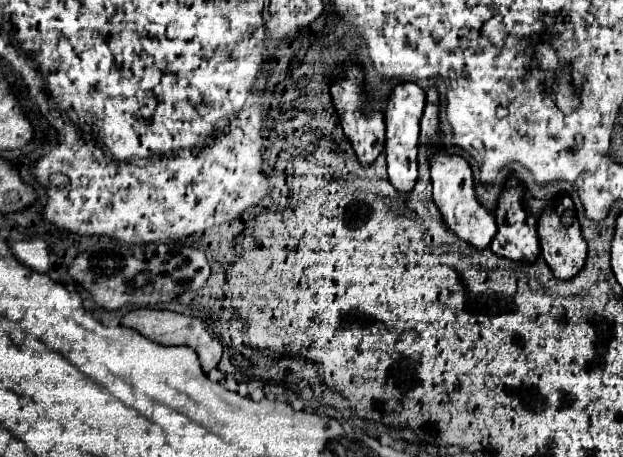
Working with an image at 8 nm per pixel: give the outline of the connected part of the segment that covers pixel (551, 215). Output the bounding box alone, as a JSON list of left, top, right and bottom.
[538,194,586,280]

